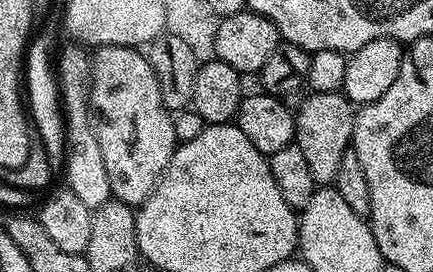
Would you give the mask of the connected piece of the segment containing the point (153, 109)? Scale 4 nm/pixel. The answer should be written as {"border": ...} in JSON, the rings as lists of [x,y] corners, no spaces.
{"border":[[[103,45],[92,54],[91,68],[89,70],[89,108],[95,118],[99,152],[103,154],[103,163],[107,166],[107,183],[111,183],[112,196],[123,203],[139,207],[151,195],[151,191],[157,186],[157,180],[165,174],[165,168],[171,159],[173,150],[179,144],[175,139],[175,127],[173,126],[171,110],[163,103],[163,95],[159,91],[159,79],[155,79],[155,71],[151,67],[148,56],[140,48],[127,45]]]}

